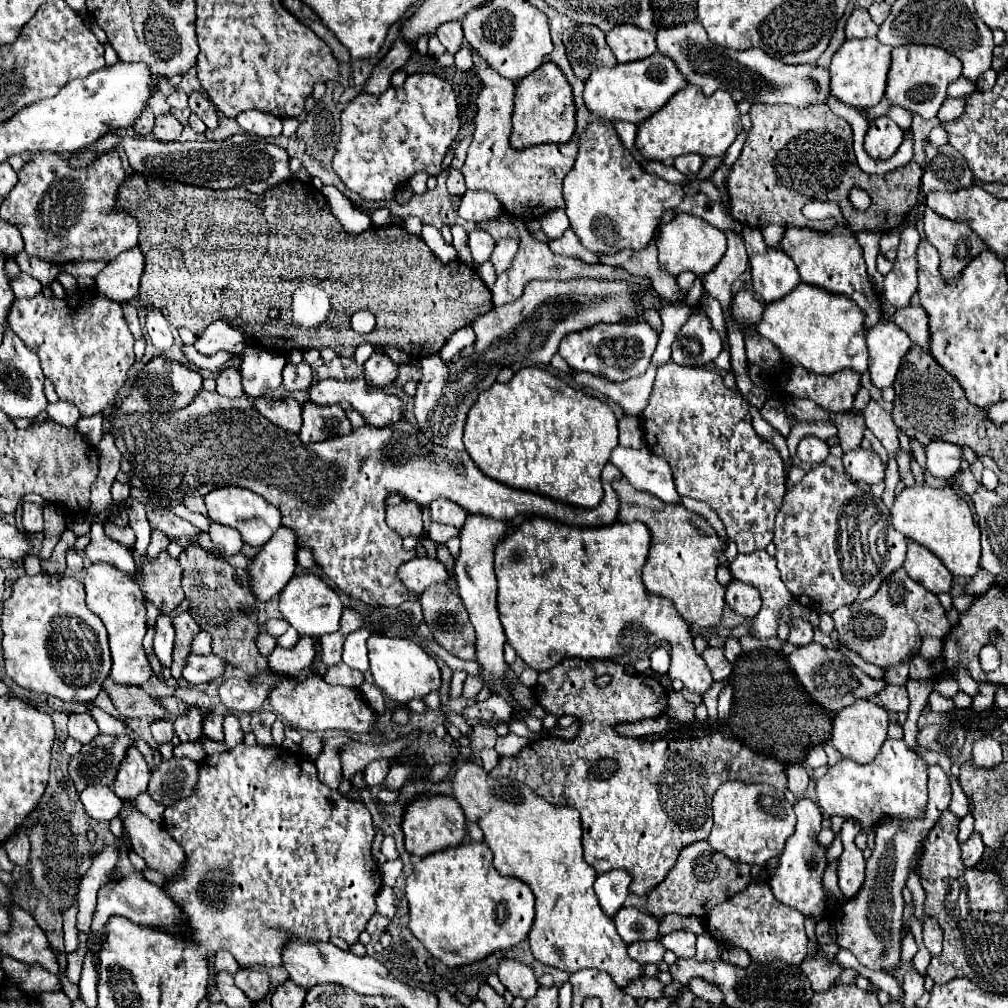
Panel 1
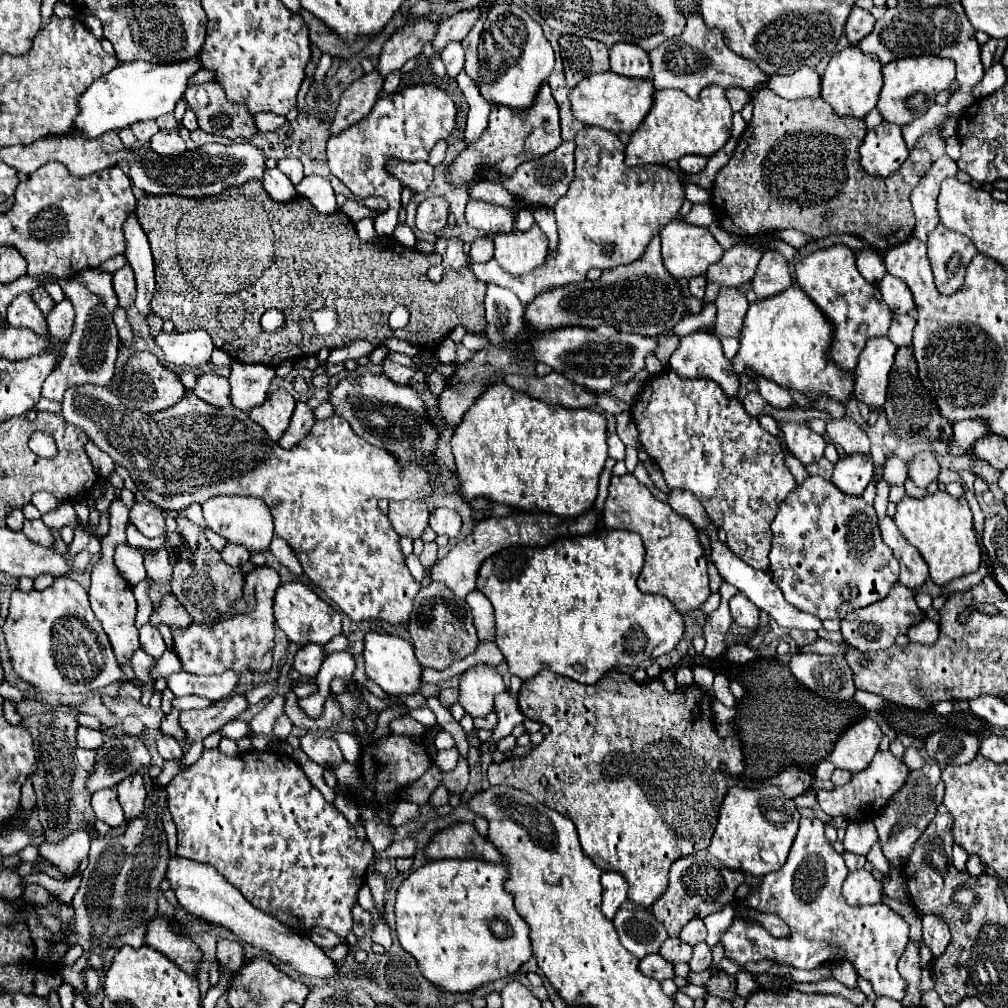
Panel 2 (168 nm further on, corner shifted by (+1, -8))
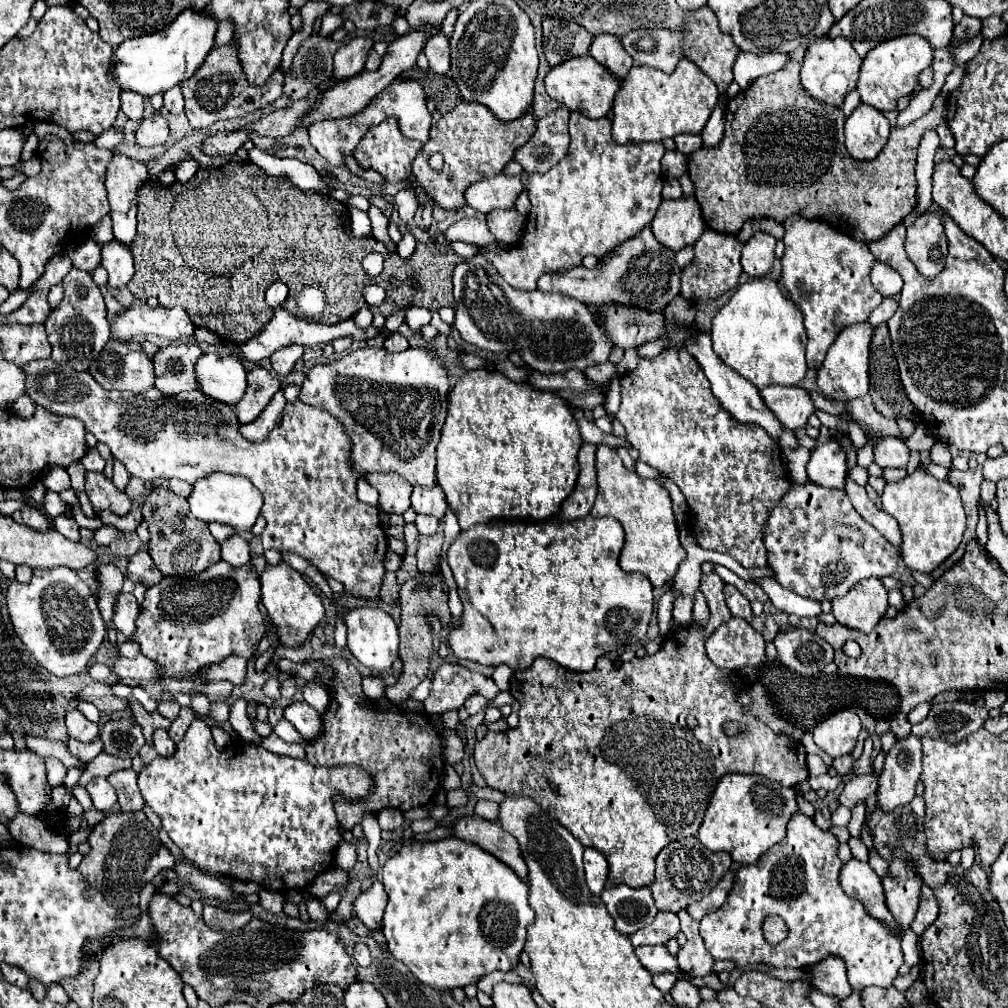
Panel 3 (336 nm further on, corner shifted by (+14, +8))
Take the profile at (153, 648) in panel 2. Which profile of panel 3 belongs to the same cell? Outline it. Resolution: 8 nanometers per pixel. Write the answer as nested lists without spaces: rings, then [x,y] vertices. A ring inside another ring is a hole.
[[[120,592],[116,598],[116,610],[114,610],[114,626],[128,638],[128,632],[136,626],[136,616],[138,616],[138,602],[134,594],[130,592]]]

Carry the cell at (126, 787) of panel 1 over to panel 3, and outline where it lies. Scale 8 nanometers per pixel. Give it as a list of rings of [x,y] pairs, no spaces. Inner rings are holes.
[[[132,768],[118,770],[108,780],[118,792],[118,804],[122,808],[122,812],[144,810],[144,798],[138,790],[138,774]]]

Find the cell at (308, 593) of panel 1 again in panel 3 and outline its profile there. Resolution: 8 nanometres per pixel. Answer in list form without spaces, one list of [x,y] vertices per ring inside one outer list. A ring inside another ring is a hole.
[[[288,564],[266,566],[266,570],[260,576],[260,584],[262,584],[260,590],[262,604],[266,606],[266,612],[272,618],[272,622],[278,626],[276,648],[280,646],[302,648],[304,640],[314,632],[314,628],[324,616],[324,606],[320,596],[312,590],[312,586],[304,580],[304,576],[294,568],[290,568]]]

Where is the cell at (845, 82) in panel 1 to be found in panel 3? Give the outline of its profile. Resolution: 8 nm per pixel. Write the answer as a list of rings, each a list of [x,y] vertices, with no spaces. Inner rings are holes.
[[[820,38],[820,40],[812,42],[806,50],[802,70],[800,70],[800,84],[816,100],[822,100],[830,106],[842,106],[846,94],[856,88],[860,64],[862,64],[862,58],[856,56],[856,52],[854,52],[852,44],[848,44],[848,40]]]

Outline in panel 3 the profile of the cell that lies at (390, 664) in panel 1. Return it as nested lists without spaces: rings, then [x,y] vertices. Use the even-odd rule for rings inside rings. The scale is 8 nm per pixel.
[[[358,606],[346,614],[346,626],[348,626],[346,644],[358,662],[378,672],[392,668],[392,662],[398,658],[398,628],[390,614],[386,614],[382,608]]]

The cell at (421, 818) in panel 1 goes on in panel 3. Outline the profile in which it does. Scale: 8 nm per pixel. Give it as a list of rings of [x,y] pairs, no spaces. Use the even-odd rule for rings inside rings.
[[[466,816],[454,822],[454,836],[482,846],[486,852],[508,864],[524,882],[528,882],[528,866],[522,858],[518,840],[512,834],[504,832],[500,824],[488,822],[480,816]]]

